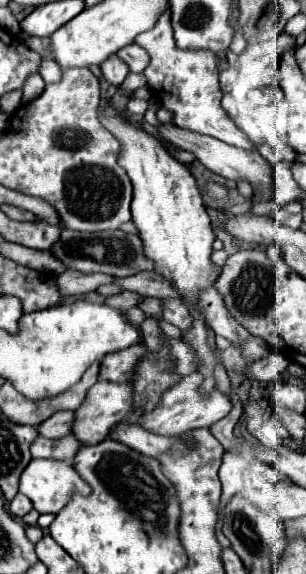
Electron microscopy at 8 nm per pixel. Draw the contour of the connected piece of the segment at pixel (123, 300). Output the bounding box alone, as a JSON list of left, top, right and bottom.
[104,291,140,311]

